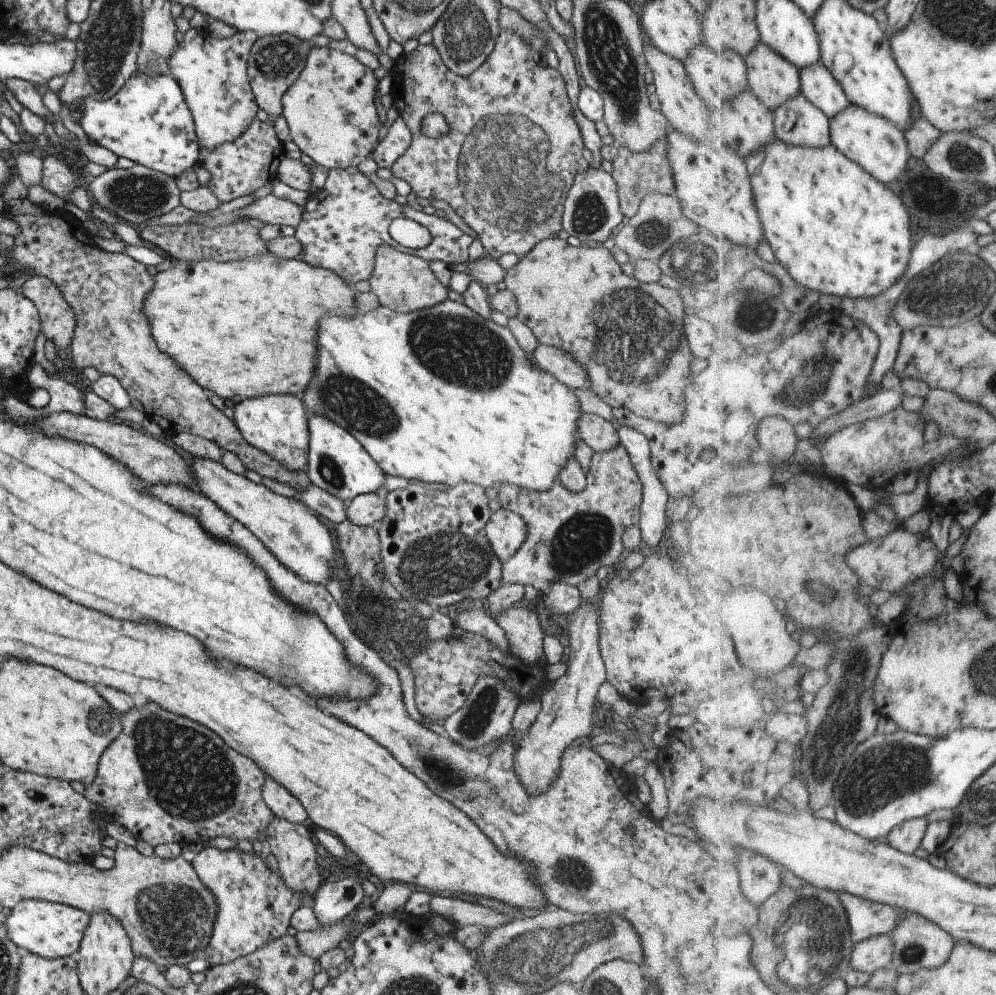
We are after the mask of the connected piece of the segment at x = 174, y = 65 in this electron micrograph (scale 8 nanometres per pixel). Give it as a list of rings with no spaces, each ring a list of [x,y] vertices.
[[[206,27],[200,30],[190,28],[183,33],[181,44],[175,45],[175,50],[171,52],[171,56],[167,58],[167,68],[169,74],[179,84],[183,98],[191,118],[193,118],[193,130],[195,130],[195,138],[197,138],[198,148],[205,150],[213,150],[223,142],[231,142],[239,138],[251,121],[255,119],[258,106],[253,100],[253,95],[249,86],[249,78],[246,72],[246,60],[249,56],[249,49],[252,45],[252,39],[244,33],[235,33],[227,38],[213,38],[207,31]]]

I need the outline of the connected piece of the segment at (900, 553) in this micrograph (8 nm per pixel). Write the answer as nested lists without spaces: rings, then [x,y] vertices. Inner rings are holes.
[[[897,528],[885,537],[871,539],[846,555],[848,566],[863,584],[891,594],[899,594],[910,583],[930,573],[933,574],[935,563],[940,559],[941,556],[927,533],[913,534],[913,532],[902,531],[901,528]]]

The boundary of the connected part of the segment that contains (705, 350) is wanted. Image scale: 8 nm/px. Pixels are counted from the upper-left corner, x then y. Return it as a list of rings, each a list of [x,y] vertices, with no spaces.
[[[686,311],[683,316],[683,331],[690,354],[695,358],[707,358],[713,340],[717,340],[717,332],[713,332],[711,324],[705,322],[705,315],[692,315]]]

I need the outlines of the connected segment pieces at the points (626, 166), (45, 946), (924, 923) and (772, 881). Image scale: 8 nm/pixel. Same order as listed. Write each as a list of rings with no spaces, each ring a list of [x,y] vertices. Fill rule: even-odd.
[[[665,137],[656,141],[651,148],[651,152],[639,154],[631,152],[625,146],[618,147],[617,156],[610,162],[611,176],[616,182],[616,190],[619,198],[619,210],[625,219],[635,216],[635,212],[641,204],[641,200],[651,190],[661,190],[663,195],[672,195],[674,193],[674,183],[672,182],[672,171],[666,154]],[[661,168],[661,174],[659,174]]]
[[[21,900],[17,902],[11,912],[5,916],[2,924],[5,926],[7,938],[15,944],[22,952],[33,953],[46,959],[56,959],[68,956],[75,956],[81,938],[83,938],[83,930],[89,922],[89,913],[59,903],[52,903],[44,900]]]
[[[908,913],[891,932],[894,943],[892,967],[899,975],[915,973],[922,969],[935,969],[944,966],[954,950],[955,939],[933,921],[916,913]]]
[[[749,852],[738,857],[742,893],[755,906],[761,906],[774,891],[781,888],[782,868],[762,854]]]

